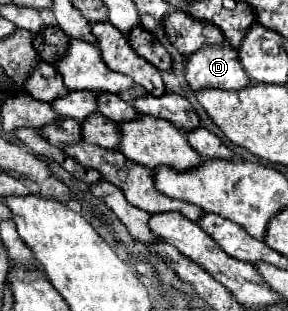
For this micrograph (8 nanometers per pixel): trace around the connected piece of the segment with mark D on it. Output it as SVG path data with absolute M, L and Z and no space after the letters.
M229 44L203 46L185 58L185 80L195 92L199 88L237 90L249 84L239 64L237 50Z

